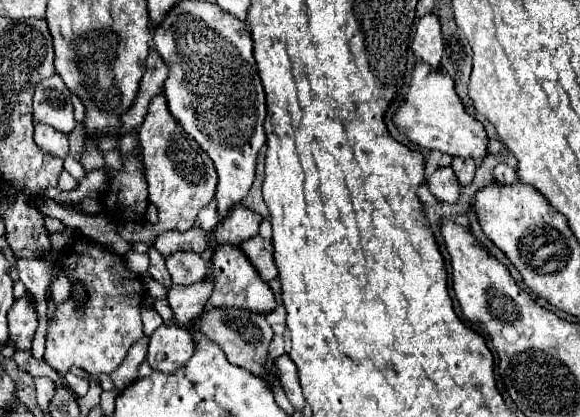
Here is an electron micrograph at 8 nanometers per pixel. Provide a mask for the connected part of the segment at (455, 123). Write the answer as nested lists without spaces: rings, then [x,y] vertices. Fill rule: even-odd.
[[[427,63],[415,65],[407,99],[397,109],[393,123],[409,141],[423,149],[437,149],[451,157],[471,157],[475,161],[487,155],[489,139],[483,123],[467,113],[463,101],[455,93],[453,79]]]

